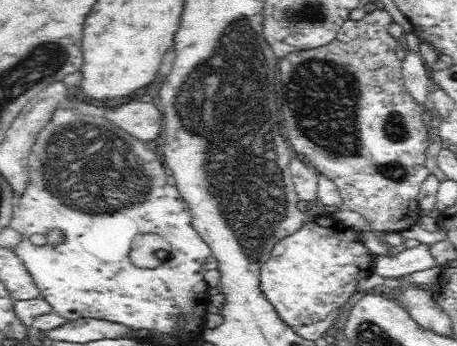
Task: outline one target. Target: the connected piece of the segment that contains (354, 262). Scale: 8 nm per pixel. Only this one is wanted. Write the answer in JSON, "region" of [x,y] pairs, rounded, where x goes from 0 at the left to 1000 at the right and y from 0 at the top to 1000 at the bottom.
{"region":[[[685,624],[659,662],[624,682],[595,714],[589,749],[569,777],[575,855],[600,884],[611,919],[637,948],[689,936],[744,890],[779,844],[783,812],[818,783],[816,746],[792,697],[790,668],[751,653],[733,627]]]}

